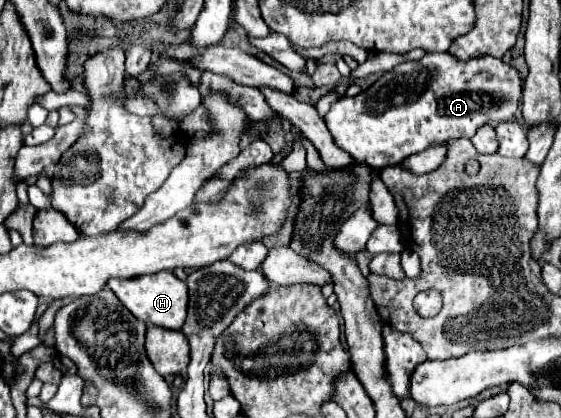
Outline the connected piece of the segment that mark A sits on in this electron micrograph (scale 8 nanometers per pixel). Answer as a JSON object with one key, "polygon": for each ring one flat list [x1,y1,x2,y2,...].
{"polygon":[[425,54,419,62,403,62,385,72,359,96,343,96,341,100,333,102,329,112,325,114,325,124,335,144,343,152,347,152,353,160,367,162,373,168,381,170,385,166,397,166,407,156,423,152,433,144,445,144,449,138,471,138,483,124,513,120,519,108,521,86,523,82,517,72,503,60,485,56,485,60,469,60,469,64,461,64,461,60,453,60,453,56,449,54]]}

